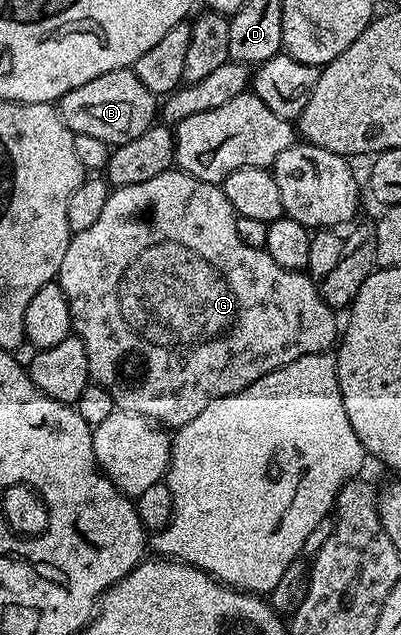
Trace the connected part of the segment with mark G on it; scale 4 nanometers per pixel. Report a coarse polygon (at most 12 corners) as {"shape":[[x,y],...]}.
{"shape":[[218,183],[116,187],[55,281],[165,428],[334,349]]}

